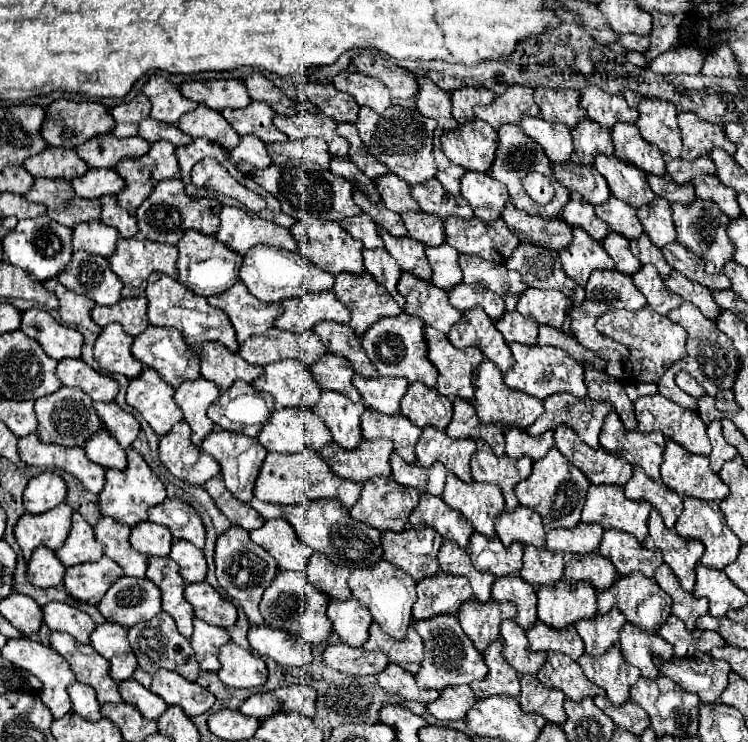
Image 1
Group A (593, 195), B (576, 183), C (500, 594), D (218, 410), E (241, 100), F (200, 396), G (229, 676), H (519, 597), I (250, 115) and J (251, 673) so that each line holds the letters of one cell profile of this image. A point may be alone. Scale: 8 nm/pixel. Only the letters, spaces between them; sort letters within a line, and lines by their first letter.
A B
C H
D
E
F
G J
I

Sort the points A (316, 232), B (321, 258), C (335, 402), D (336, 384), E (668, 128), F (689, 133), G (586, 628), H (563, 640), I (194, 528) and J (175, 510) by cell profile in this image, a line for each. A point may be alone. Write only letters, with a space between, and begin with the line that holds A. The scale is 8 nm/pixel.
A B
C
D
E
F
G
H
I J

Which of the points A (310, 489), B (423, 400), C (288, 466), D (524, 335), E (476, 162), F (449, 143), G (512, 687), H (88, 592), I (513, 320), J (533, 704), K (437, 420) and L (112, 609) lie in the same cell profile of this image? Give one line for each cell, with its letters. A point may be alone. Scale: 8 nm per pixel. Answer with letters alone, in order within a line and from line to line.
A C
B K
D I
E F
G
H
J
L

